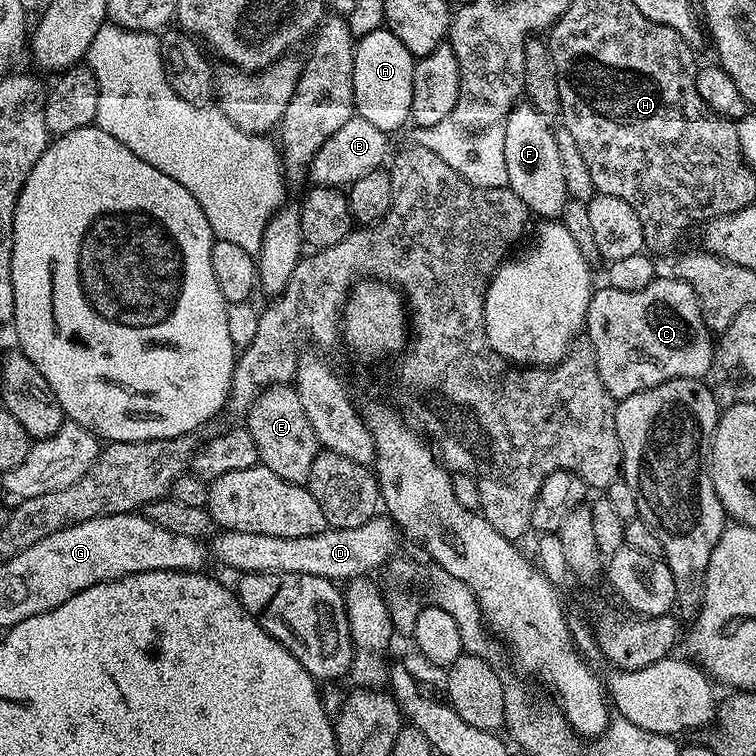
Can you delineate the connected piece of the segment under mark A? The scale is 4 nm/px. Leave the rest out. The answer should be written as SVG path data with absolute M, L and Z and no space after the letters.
M388 27L379 28L374 30L370 34L359 37L356 40L356 53L354 54L354 102L356 103L356 116L366 118L366 122L373 123L374 126L378 126L383 132L389 134L395 134L400 127L405 123L409 123L412 115L412 99L414 98L414 70L416 69L417 57L410 54L410 50L406 50L406 46L402 46L402 42L398 42L398 38L394 38L394 34L388 29Z

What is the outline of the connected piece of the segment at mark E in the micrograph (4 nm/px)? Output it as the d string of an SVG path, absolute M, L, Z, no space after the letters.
M274 384L264 389L248 408L246 427L250 438L254 438L254 446L258 446L261 464L274 470L274 474L286 482L307 485L310 468L314 466L314 458L321 446L292 384Z

